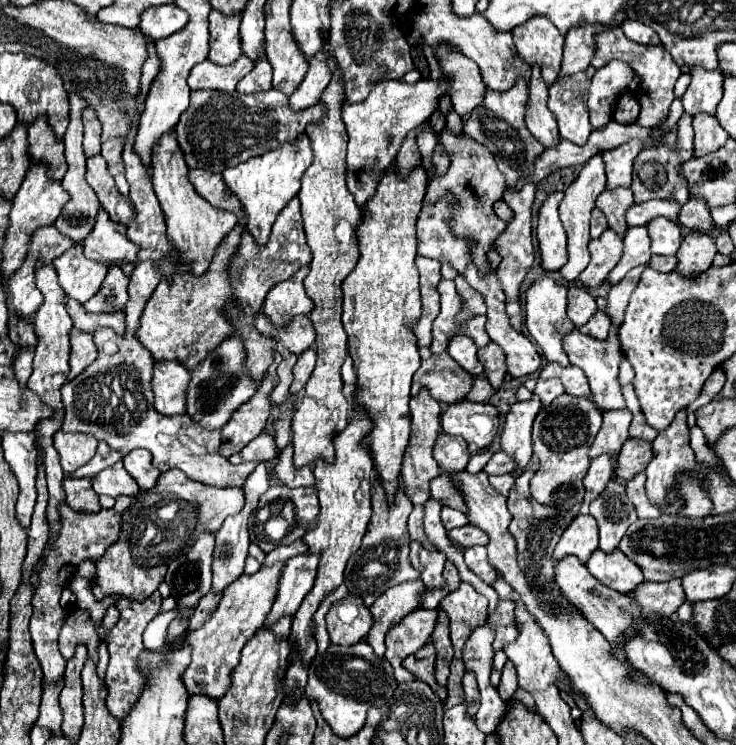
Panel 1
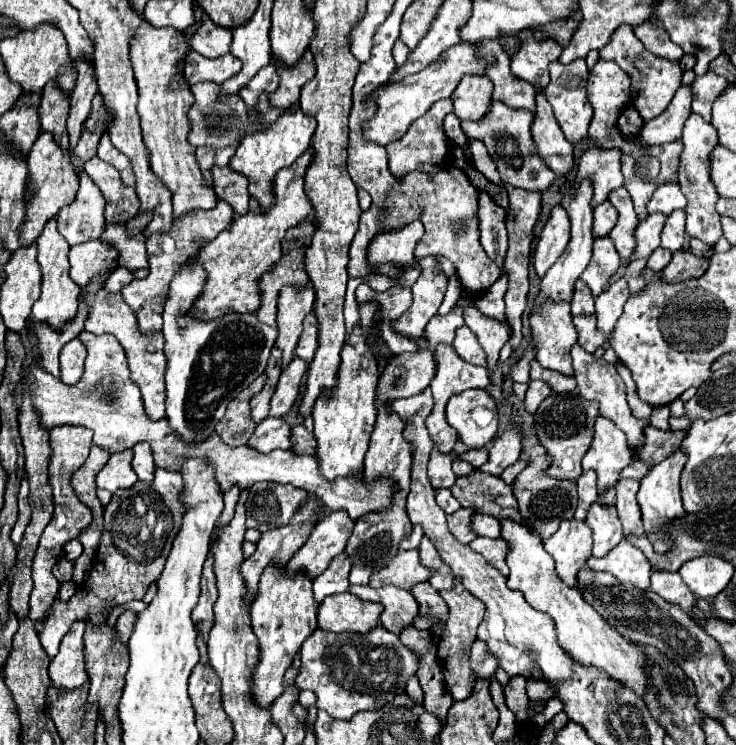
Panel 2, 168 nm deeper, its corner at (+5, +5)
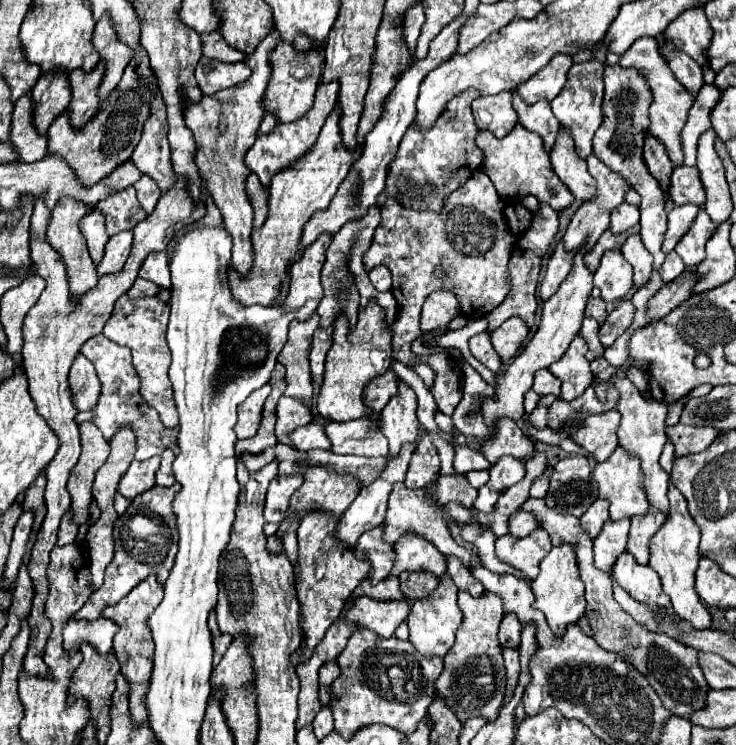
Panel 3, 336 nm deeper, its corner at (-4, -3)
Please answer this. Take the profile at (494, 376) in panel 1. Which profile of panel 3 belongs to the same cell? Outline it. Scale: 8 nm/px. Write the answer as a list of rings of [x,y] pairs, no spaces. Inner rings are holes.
[[[512,317],[504,321],[496,331],[490,331],[490,341],[496,353],[500,355],[500,359],[506,363],[518,353],[526,335],[528,335],[528,327],[524,325],[524,321],[518,317]]]

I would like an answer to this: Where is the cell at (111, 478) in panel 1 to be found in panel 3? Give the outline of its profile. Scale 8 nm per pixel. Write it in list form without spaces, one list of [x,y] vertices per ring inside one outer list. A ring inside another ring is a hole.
[[[152,457],[146,461],[132,461],[128,471],[122,475],[118,483],[118,493],[126,499],[134,499],[136,495],[154,487],[154,473],[158,469],[160,457]]]

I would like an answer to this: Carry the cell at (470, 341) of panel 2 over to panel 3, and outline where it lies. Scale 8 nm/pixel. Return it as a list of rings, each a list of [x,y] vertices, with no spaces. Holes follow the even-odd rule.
[[[484,331],[484,333],[478,333],[478,335],[474,335],[474,337],[470,339],[470,351],[472,351],[472,355],[474,355],[482,365],[486,365],[492,373],[498,373],[498,371],[500,371],[502,361],[500,361],[500,357],[498,357],[498,353],[494,351],[494,347],[492,347],[490,337],[488,337],[486,331]]]

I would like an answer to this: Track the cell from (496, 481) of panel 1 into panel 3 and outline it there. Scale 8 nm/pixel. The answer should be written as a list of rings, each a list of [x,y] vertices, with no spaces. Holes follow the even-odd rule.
[[[546,469],[544,475],[538,477],[538,479],[532,483],[532,487],[530,487],[530,497],[544,497],[544,495],[546,495],[546,491],[548,491],[548,475],[550,475],[550,471]]]

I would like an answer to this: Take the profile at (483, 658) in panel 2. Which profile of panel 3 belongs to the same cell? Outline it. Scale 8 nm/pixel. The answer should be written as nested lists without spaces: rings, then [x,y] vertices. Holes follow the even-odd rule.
[[[504,615],[500,631],[498,631],[498,639],[500,639],[502,647],[506,643],[510,643],[512,649],[516,649],[520,645],[520,625],[518,625],[516,615]]]

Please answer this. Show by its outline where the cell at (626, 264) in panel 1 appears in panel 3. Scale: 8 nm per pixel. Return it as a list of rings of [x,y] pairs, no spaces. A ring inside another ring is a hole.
[[[684,205],[684,207],[674,207],[668,213],[668,229],[664,233],[664,253],[670,253],[676,247],[682,235],[690,229],[692,219],[696,217],[698,211],[700,207],[696,205]]]

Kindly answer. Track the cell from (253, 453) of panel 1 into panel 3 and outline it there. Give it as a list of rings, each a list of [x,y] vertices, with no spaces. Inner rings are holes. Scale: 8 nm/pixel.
[[[304,425],[298,427],[296,431],[292,431],[290,437],[290,445],[298,451],[310,451],[310,449],[330,449],[328,437],[324,435],[324,427],[322,425]]]

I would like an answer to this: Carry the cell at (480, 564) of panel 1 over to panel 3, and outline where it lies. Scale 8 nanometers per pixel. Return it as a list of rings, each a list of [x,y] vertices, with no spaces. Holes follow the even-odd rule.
[[[532,531],[530,535],[516,539],[512,535],[504,535],[496,539],[496,555],[500,561],[508,563],[516,571],[522,571],[528,581],[534,581],[538,575],[538,565],[552,549],[546,531]]]

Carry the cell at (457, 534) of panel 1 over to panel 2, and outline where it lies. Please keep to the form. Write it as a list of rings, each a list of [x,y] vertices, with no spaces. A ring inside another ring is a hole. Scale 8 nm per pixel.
[[[477,513],[473,519],[473,527],[475,527],[477,535],[485,535],[485,537],[499,537],[501,535],[501,521],[493,515]]]

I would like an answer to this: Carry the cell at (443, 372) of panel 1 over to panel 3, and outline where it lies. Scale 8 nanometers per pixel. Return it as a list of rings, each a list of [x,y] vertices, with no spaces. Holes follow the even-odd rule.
[[[386,371],[384,375],[378,375],[376,379],[372,379],[372,383],[368,383],[368,387],[364,389],[364,401],[368,407],[372,407],[376,413],[380,413],[384,409],[384,405],[392,399],[392,395],[398,393],[398,375],[394,375],[394,371]]]

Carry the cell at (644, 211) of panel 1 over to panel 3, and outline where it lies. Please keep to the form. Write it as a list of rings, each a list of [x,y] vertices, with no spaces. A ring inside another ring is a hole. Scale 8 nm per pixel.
[[[674,167],[668,195],[676,207],[682,207],[684,203],[692,203],[696,207],[704,205],[706,195],[696,171],[696,167]]]

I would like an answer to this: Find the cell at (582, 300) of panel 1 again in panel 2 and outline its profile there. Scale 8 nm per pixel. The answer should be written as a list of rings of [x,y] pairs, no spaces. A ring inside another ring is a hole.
[[[581,279],[575,285],[575,295],[573,295],[573,301],[571,301],[571,313],[573,315],[579,315],[579,313],[595,313],[591,289]]]

